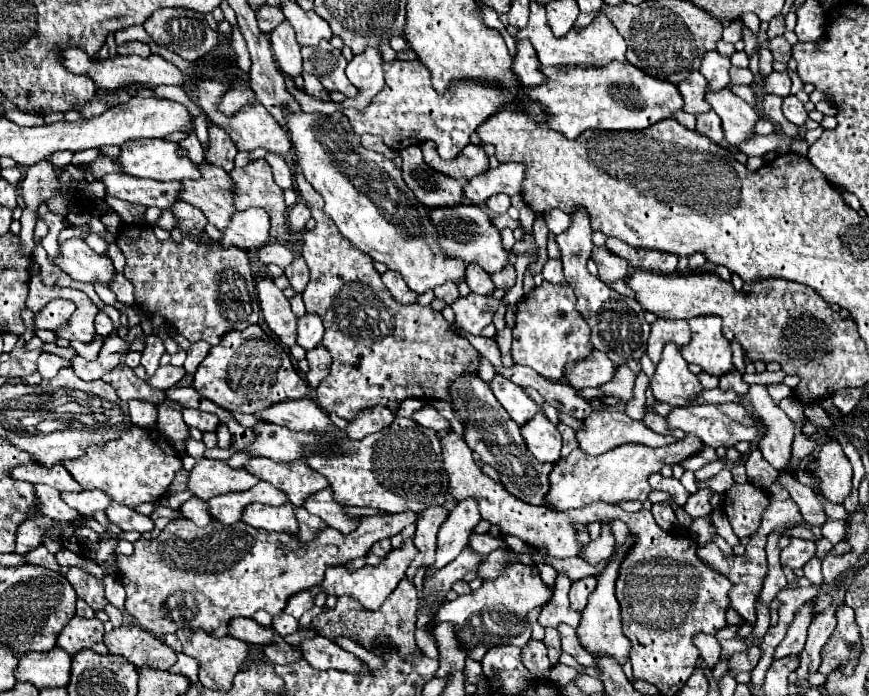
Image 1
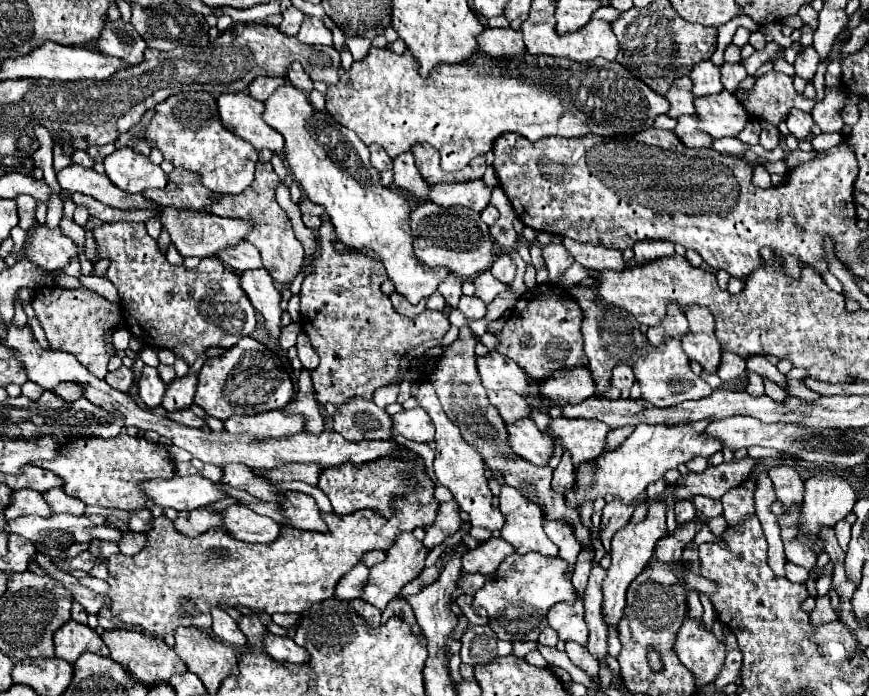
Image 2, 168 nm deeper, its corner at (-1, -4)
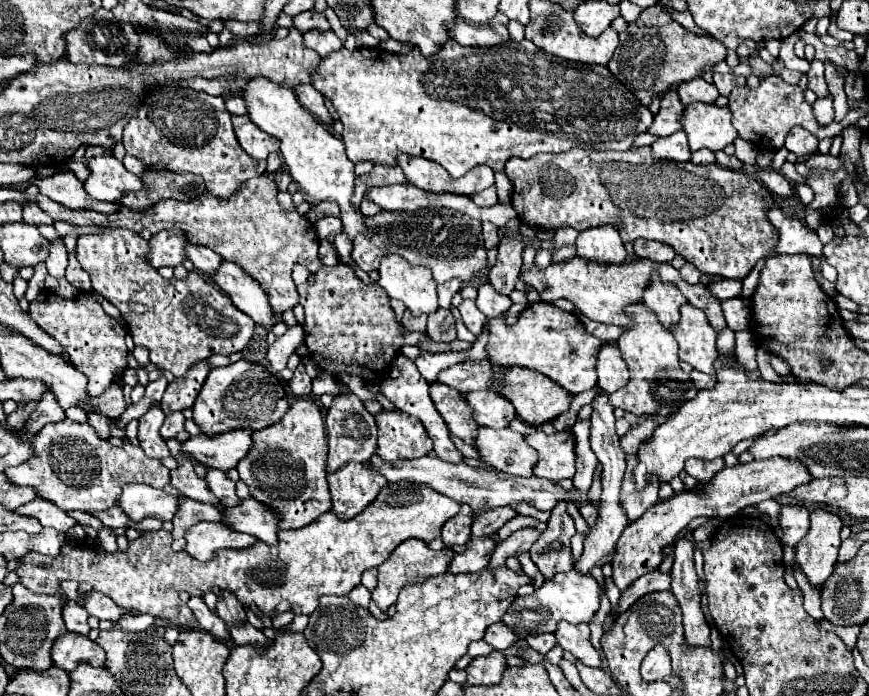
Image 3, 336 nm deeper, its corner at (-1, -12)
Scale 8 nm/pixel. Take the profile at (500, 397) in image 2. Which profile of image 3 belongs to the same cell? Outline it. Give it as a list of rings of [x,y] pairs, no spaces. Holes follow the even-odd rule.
[[[493,389],[487,391],[467,391],[461,393],[463,399],[467,399],[473,415],[475,415],[475,423],[479,423],[481,427],[491,427],[491,429],[503,429],[509,425],[509,421],[515,415],[513,405],[499,397]]]

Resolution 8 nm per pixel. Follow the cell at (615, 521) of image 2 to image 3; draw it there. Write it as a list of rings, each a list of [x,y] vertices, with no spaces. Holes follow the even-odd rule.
[[[629,455],[627,457],[627,471],[623,477],[623,487],[621,487],[621,505],[627,511],[627,517],[631,521],[639,519],[639,515],[643,515],[651,505],[655,505],[659,501],[659,479],[651,479],[651,483],[647,483],[647,487],[643,491],[635,491],[635,479],[633,479],[633,469],[635,463],[639,463],[637,455]]]

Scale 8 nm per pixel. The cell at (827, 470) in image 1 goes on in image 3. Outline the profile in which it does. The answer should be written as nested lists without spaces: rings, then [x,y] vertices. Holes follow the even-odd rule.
[[[815,509],[811,513],[811,529],[795,549],[797,565],[817,589],[821,589],[821,585],[833,573],[833,563],[837,561],[837,551],[841,545],[841,527],[843,521],[837,515],[825,509]]]

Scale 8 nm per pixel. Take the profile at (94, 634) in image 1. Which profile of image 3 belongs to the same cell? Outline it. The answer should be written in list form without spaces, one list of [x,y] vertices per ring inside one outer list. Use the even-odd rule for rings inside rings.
[[[63,633],[53,643],[51,657],[63,671],[73,671],[81,663],[89,663],[91,667],[105,665],[105,651],[95,641],[79,633]]]

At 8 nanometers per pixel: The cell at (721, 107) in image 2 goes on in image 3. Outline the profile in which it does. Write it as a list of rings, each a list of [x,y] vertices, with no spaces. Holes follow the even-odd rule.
[[[691,103],[681,117],[683,131],[689,139],[689,149],[719,151],[737,139],[737,131],[731,127],[729,107],[717,107],[709,103]]]

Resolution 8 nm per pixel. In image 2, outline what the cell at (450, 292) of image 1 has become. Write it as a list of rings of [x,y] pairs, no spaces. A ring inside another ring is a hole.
[[[449,275],[449,277],[439,285],[439,293],[445,297],[447,305],[455,307],[457,301],[459,301],[459,297],[463,295],[463,293],[461,293],[461,279],[459,279],[457,275]]]

